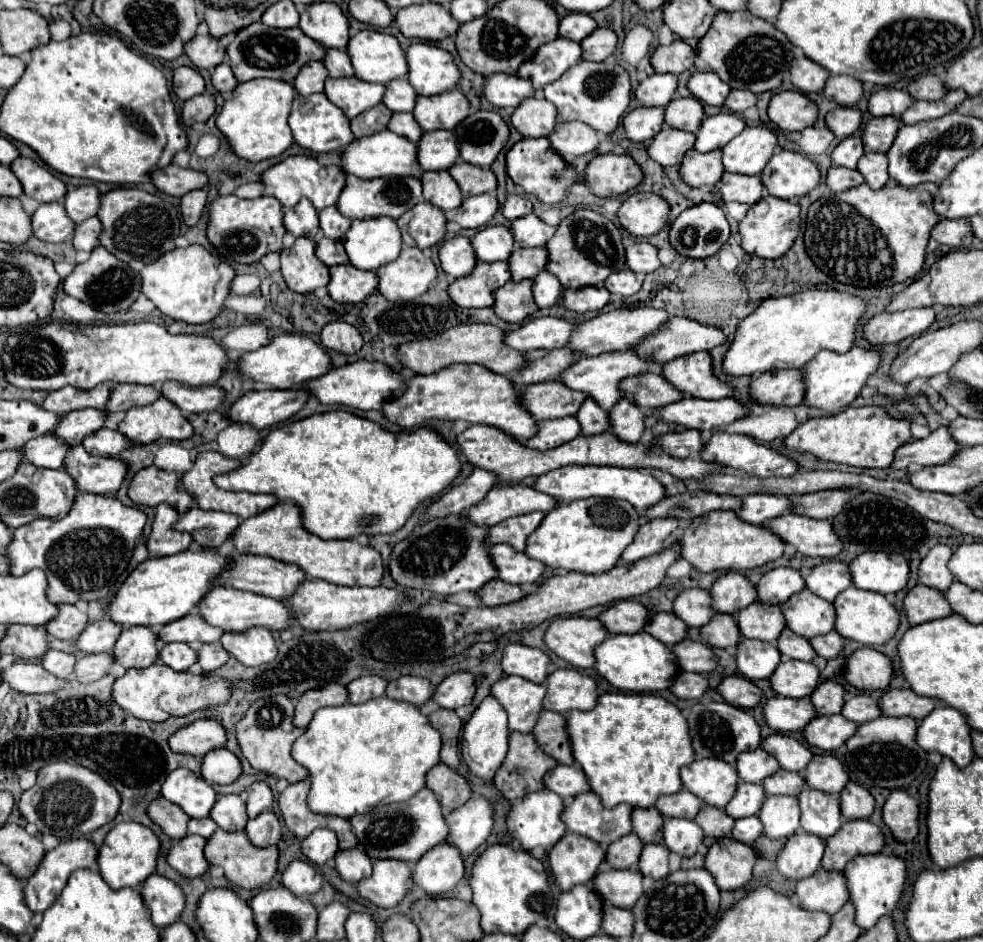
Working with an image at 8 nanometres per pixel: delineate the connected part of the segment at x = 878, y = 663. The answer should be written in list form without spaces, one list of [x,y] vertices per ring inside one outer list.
[[[860,648],[846,662],[846,680],[858,690],[884,690],[892,680],[894,668],[886,654]]]

